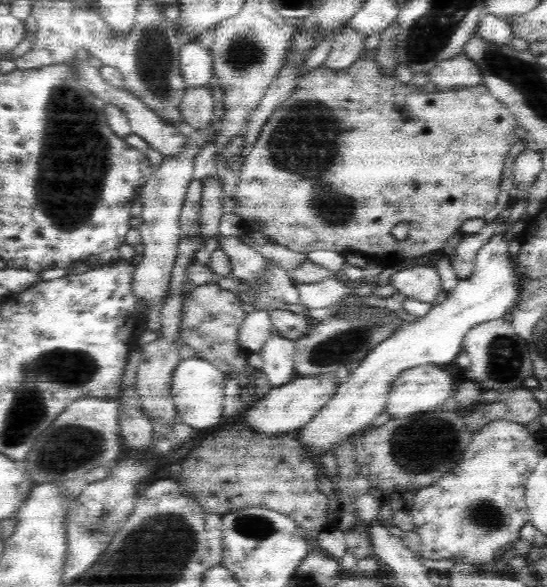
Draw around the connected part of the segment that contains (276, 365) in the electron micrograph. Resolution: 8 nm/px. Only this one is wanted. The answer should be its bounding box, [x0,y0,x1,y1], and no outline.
[259,330,298,387]

